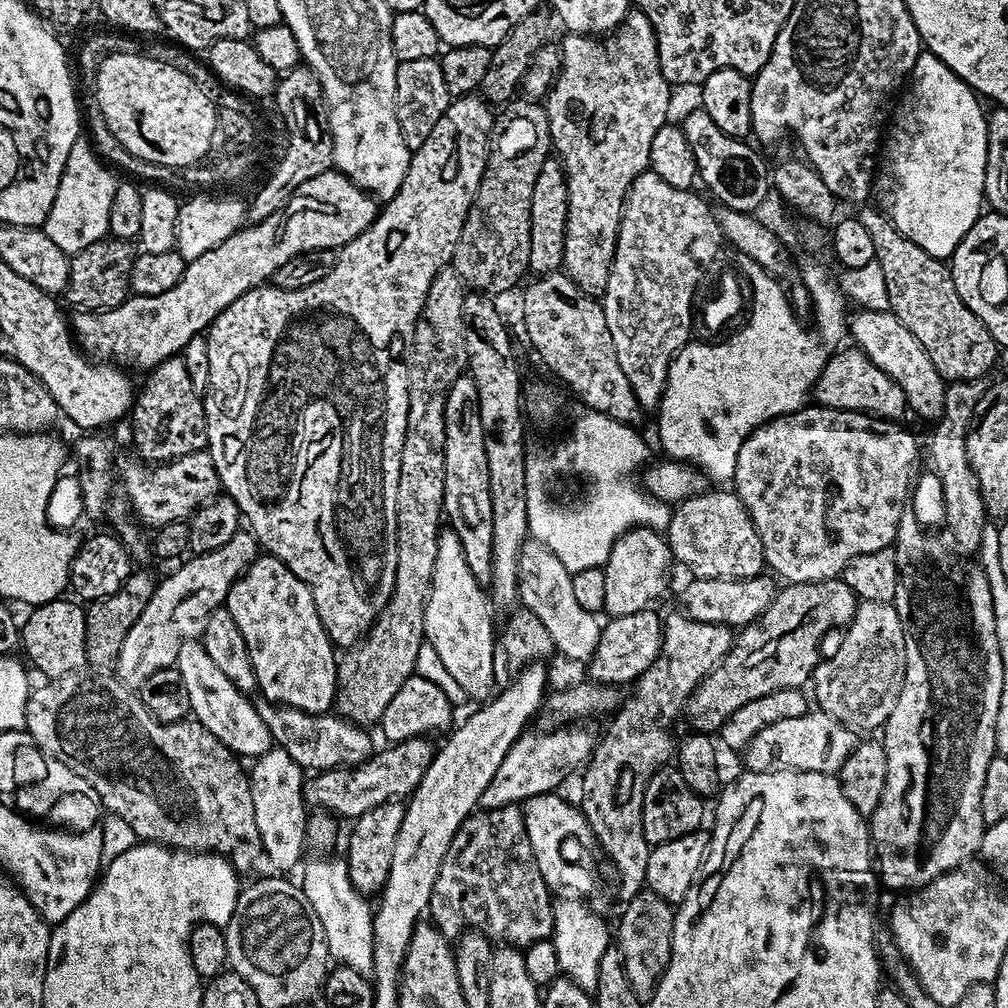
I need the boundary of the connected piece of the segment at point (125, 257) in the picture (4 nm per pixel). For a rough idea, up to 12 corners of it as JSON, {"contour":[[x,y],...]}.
{"contour":[[105,238],[70,260],[66,297],[80,310],[117,308],[138,248]]}

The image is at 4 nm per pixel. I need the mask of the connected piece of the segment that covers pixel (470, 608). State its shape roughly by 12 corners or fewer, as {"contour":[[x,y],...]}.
{"contour":[[440,535],[424,639],[467,699],[496,688],[489,593]]}

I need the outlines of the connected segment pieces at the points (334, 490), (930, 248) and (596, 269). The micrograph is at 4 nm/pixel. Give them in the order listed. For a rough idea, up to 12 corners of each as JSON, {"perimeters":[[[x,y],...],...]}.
{"perimeters":[[[455,97],[320,281],[206,333],[208,447],[333,645],[394,590],[408,354],[488,165]],[[921,51],[874,196],[951,257],[982,215],[988,117]],[[642,11],[568,32],[546,97],[562,271],[610,282],[673,89]]]}

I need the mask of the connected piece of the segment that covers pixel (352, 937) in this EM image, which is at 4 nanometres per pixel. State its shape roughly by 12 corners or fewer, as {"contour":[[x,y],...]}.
{"contour":[[347,859],[305,863],[329,957],[371,977],[374,908]]}

